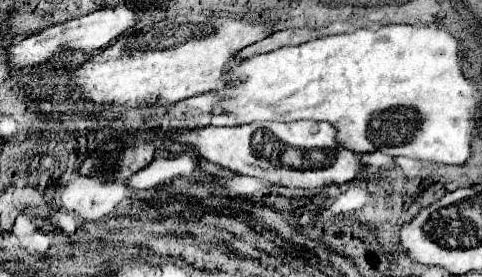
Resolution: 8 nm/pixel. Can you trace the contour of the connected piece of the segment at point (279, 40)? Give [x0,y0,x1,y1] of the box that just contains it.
[238,29,316,59]

